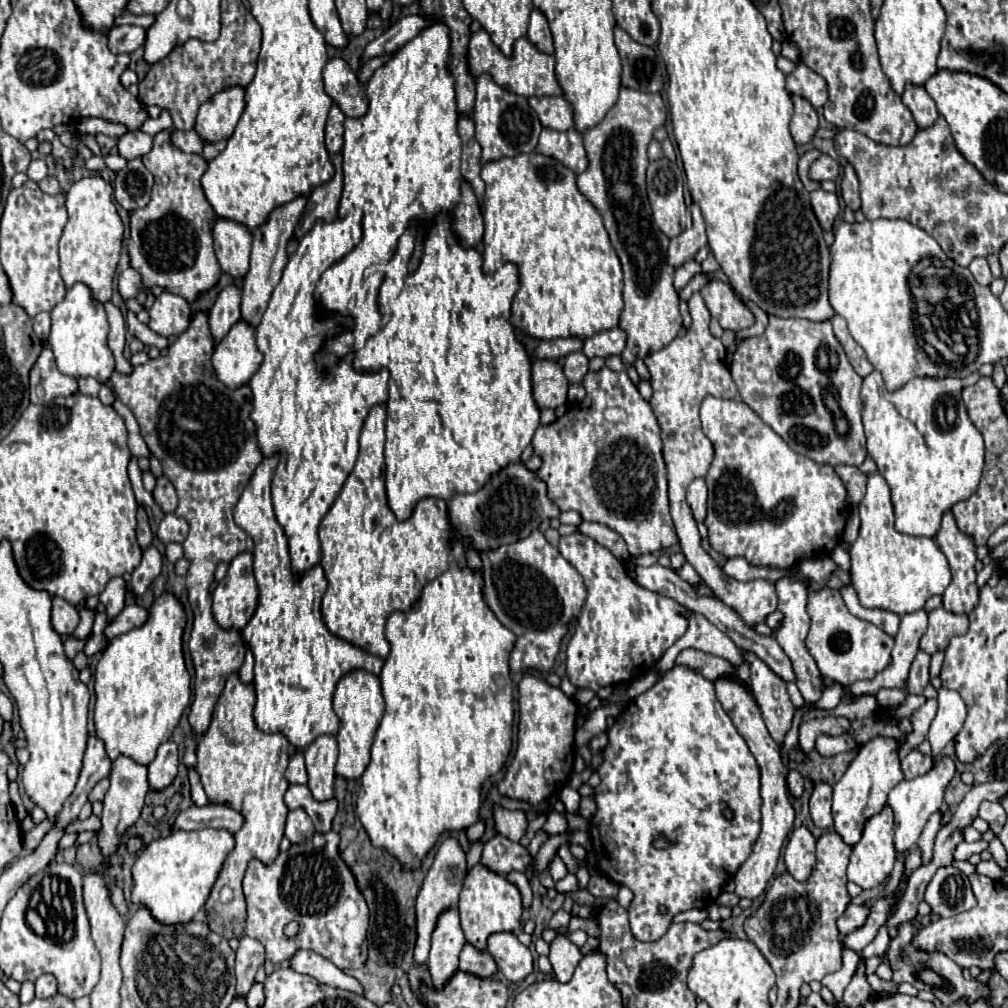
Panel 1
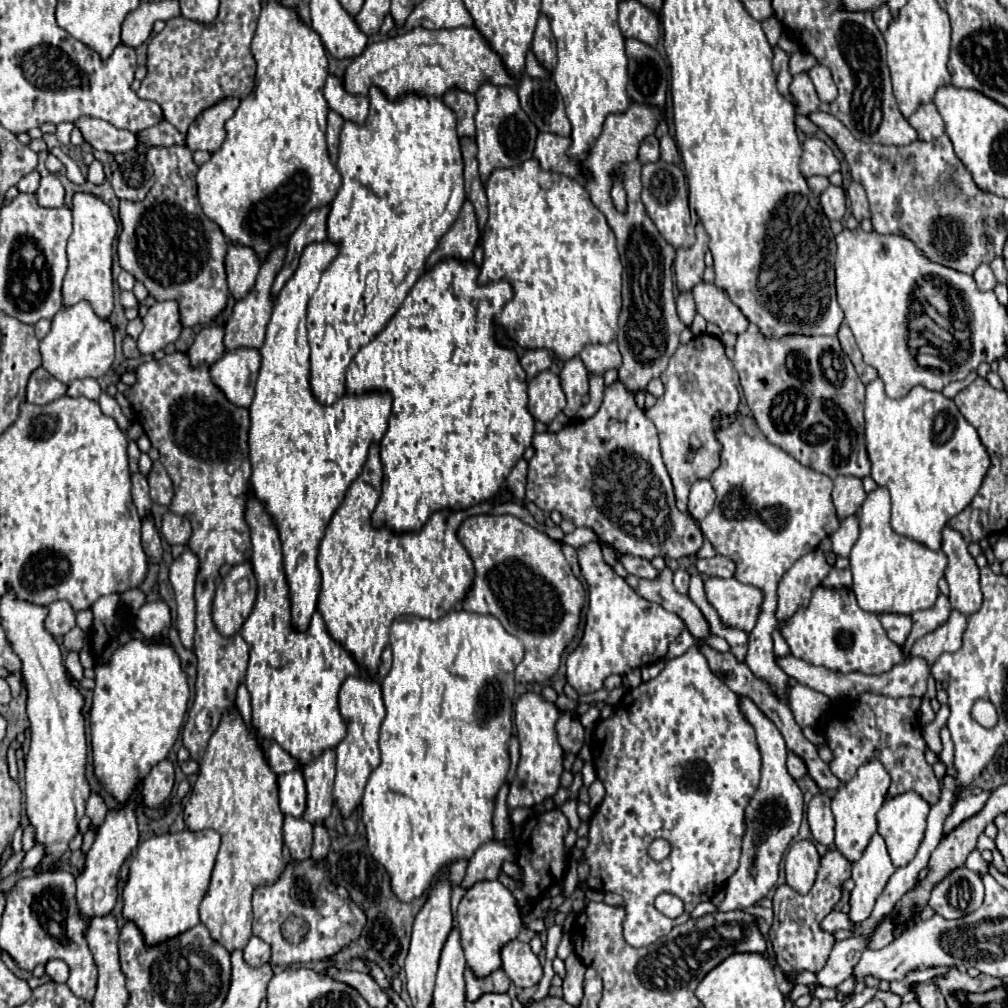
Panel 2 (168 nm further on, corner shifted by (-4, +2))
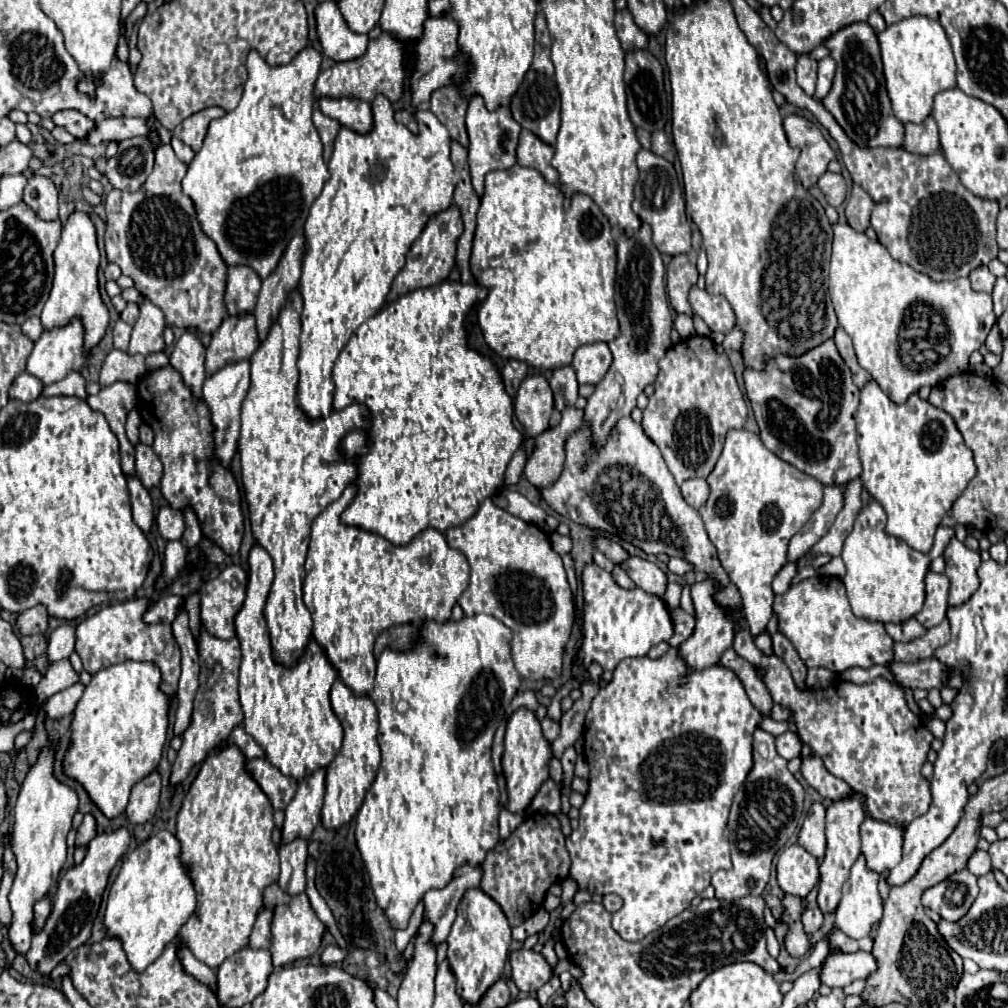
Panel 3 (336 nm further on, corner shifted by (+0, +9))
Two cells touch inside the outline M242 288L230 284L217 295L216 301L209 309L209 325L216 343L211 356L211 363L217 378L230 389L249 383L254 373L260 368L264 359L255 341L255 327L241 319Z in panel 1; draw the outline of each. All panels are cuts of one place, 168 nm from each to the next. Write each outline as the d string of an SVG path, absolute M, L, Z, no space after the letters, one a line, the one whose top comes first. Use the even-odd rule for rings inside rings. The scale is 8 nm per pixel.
M230 284L217 295L209 309L209 325L215 343L219 343L228 334L231 326L241 319L242 288Z
M240 319L215 345L211 363L217 378L230 389L249 383L264 356L256 347L255 327Z

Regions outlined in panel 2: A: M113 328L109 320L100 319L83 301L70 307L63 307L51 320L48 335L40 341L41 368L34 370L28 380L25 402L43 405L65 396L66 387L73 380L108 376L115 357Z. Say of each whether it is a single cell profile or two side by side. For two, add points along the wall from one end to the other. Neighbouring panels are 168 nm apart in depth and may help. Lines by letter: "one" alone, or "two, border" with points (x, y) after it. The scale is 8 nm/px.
A: two, border (41, 366), (49, 375), (66, 385)

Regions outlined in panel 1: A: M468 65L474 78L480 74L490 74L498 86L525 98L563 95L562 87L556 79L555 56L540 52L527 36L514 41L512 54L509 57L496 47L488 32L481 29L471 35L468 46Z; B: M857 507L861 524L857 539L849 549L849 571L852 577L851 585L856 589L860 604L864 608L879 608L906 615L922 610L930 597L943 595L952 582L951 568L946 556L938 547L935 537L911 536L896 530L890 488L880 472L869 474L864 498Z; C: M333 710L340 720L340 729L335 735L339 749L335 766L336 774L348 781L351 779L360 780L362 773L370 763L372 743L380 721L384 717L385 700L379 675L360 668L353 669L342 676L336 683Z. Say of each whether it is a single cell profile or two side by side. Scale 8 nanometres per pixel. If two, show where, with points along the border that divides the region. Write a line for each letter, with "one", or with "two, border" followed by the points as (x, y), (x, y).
A: one
B: one
C: one

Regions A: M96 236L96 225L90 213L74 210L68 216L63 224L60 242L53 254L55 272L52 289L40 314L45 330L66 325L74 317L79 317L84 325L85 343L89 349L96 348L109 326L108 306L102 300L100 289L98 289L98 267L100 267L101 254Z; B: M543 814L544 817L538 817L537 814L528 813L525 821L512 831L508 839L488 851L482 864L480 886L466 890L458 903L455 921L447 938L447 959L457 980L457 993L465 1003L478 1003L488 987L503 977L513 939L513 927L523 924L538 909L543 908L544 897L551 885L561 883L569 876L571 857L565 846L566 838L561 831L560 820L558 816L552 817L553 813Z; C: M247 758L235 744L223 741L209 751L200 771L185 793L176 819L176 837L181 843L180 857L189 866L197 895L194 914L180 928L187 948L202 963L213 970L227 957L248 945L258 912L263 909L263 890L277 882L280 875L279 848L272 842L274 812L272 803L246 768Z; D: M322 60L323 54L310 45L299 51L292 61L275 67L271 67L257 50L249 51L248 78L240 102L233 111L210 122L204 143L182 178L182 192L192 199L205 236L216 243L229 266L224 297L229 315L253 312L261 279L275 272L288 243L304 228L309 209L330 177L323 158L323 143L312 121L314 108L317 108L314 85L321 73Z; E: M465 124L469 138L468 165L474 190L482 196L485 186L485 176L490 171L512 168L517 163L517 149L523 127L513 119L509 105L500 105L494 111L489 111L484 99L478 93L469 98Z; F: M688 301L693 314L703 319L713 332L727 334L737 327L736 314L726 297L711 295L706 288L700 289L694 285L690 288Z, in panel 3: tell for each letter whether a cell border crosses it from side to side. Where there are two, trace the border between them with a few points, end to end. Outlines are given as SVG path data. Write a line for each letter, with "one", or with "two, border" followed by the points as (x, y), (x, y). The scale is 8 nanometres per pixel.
A: one
B: two, border (480, 885), (501, 908), (512, 928)
C: one
D: two, border (229, 266), (238, 263), (247, 264), (261, 278)
E: one
F: one

